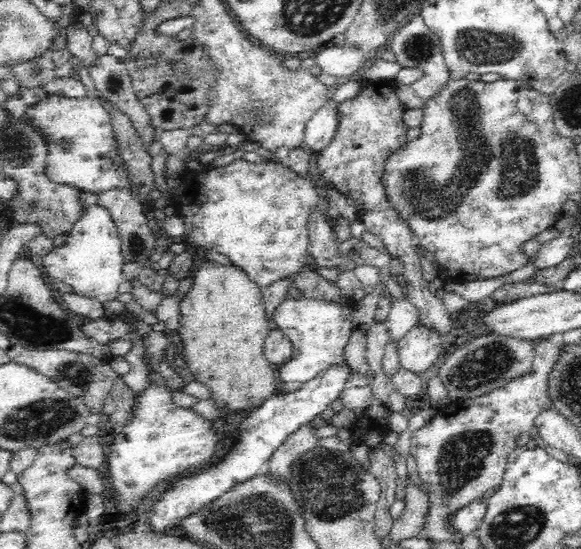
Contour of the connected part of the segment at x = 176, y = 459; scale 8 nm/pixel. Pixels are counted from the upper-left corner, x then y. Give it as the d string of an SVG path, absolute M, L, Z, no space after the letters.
M147 377L148 386L136 398L137 410L130 424L125 425L120 434L115 434L108 443L107 461L110 474L110 484L113 487L113 501L117 514L134 513L135 506L145 498L155 484L163 480L171 480L175 475L190 473L199 467L204 467L214 455L219 443L216 432L212 429L213 422L205 421L195 415L191 408L182 408L172 400L171 391L165 385L159 385L153 378Z

